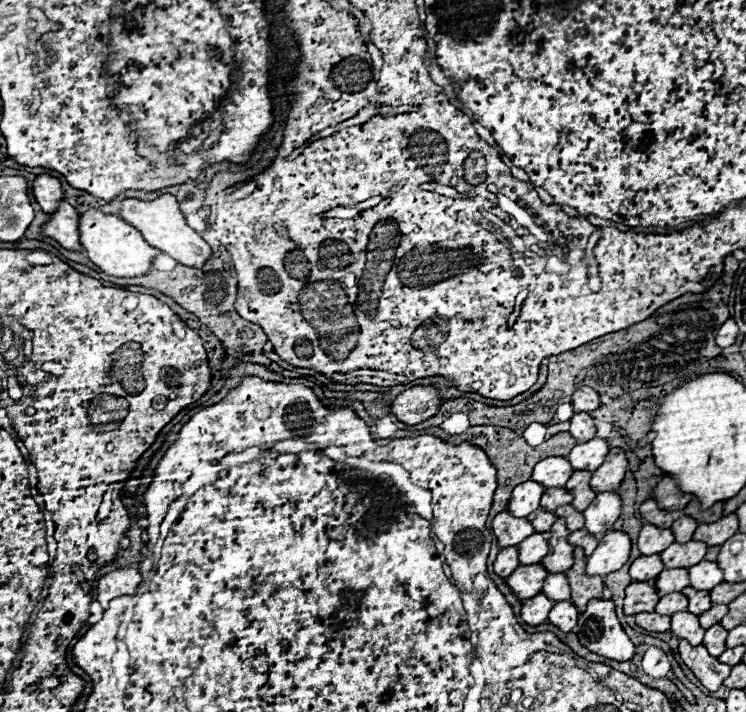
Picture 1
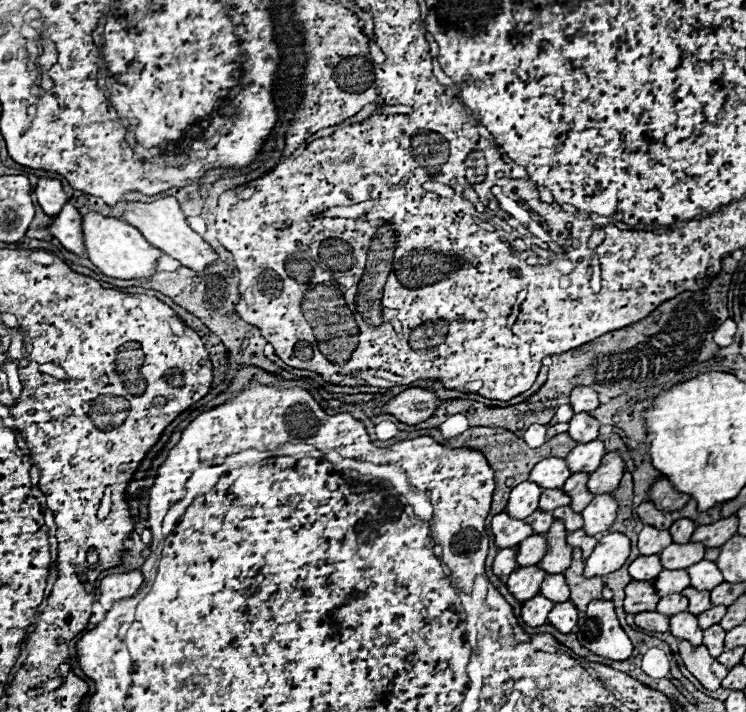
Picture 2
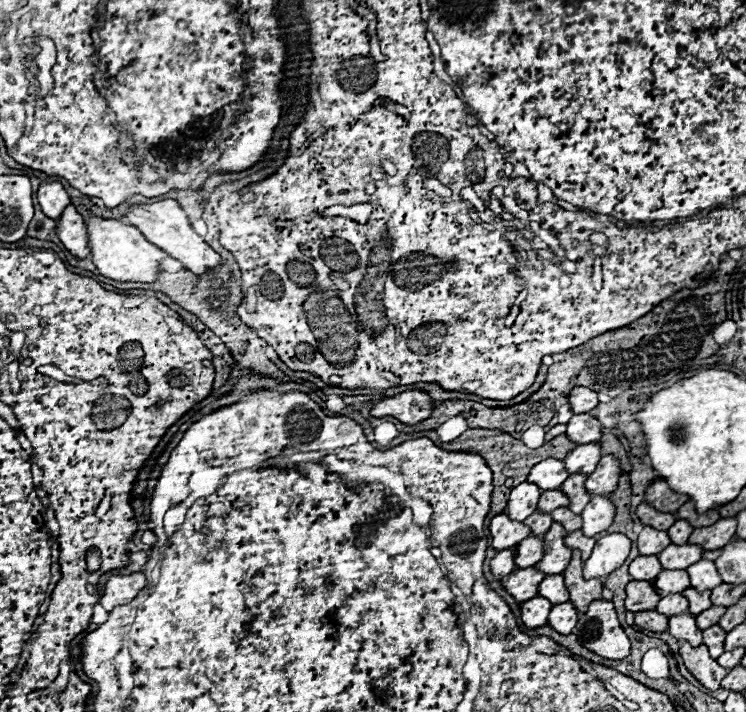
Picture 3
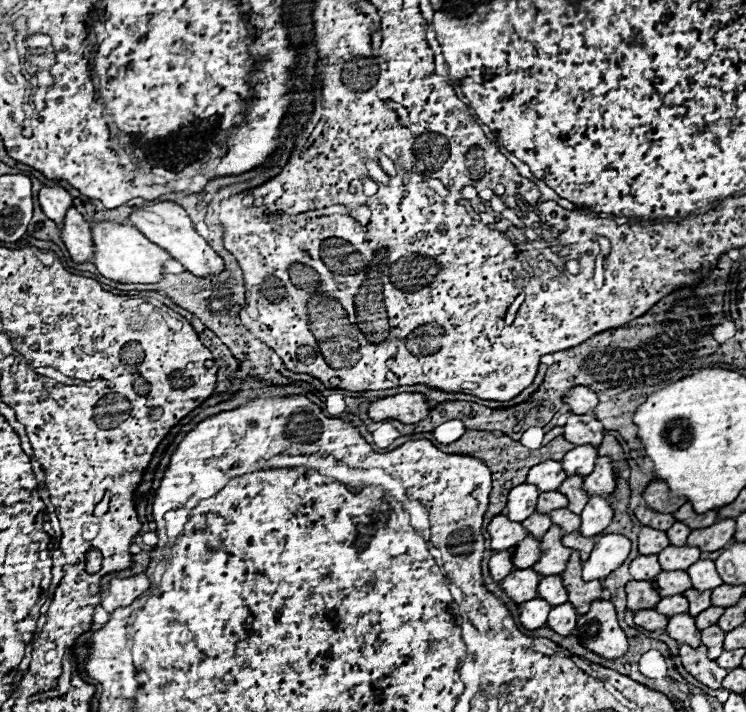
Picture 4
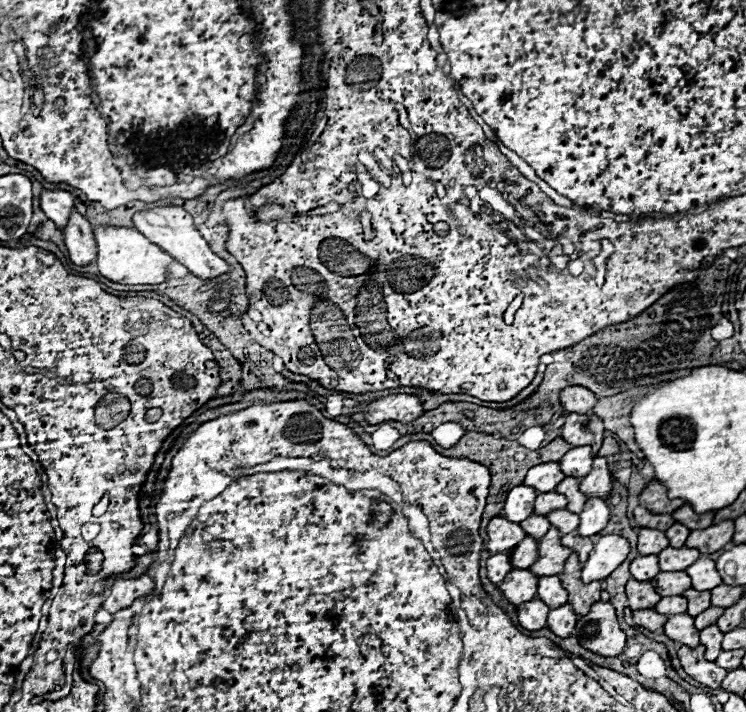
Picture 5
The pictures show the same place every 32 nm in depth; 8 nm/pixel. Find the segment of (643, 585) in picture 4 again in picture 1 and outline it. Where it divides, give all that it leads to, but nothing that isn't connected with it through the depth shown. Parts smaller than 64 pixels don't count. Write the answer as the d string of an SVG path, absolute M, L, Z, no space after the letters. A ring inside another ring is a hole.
M632 582L626 588L626 600L624 600L624 614L634 616L640 612L654 612L654 606L658 604L660 596L656 594L656 588L650 582Z

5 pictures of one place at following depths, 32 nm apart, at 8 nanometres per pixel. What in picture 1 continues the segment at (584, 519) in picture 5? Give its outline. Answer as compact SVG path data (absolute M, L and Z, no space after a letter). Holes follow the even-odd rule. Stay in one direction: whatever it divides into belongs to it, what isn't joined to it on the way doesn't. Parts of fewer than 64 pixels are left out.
M600 492L596 500L584 510L586 516L586 530L594 536L604 536L614 528L614 522L622 514L622 498L620 494Z

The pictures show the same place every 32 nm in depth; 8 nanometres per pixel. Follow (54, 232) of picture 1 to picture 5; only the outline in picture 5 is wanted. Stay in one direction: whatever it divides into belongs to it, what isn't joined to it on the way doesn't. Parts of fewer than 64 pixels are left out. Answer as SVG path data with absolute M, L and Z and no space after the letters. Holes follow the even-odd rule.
M76 210L70 214L64 232L64 242L68 246L70 258L78 266L86 266L94 262L96 258L96 242L94 242L94 232L92 224L80 216Z

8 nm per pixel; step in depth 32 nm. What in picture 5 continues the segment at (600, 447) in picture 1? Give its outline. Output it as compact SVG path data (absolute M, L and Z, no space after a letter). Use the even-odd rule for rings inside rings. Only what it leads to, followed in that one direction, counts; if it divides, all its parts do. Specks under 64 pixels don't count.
M576 446L570 452L564 454L562 462L562 470L566 476L584 476L588 474L588 470L592 470L592 462L594 462L594 454L590 446Z

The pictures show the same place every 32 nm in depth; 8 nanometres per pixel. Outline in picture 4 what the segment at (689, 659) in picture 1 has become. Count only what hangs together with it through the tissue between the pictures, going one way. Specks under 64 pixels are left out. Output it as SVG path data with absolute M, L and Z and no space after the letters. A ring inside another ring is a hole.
M688 644L680 646L680 658L684 668L704 686L718 690L722 678L728 674L728 670L716 666L716 660L708 658L708 650L706 646L698 646L698 648L690 648Z

